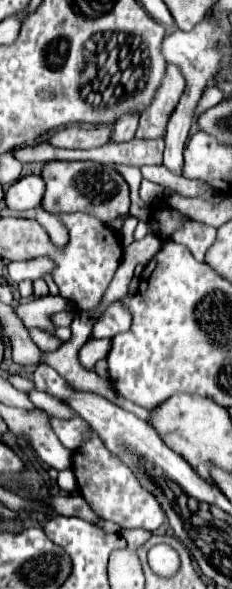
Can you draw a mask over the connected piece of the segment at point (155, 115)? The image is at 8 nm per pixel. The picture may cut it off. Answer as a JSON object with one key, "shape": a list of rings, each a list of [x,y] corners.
{"shape":[[[168,65],[168,71],[162,79],[162,87],[158,89],[150,107],[140,117],[140,125],[136,131],[138,139],[162,139],[164,137],[166,123],[168,123],[174,107],[178,105],[184,85],[186,85],[186,81],[182,79],[182,73],[178,71],[178,67]]]}

